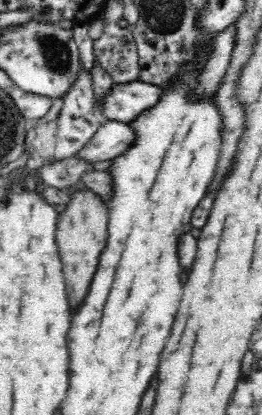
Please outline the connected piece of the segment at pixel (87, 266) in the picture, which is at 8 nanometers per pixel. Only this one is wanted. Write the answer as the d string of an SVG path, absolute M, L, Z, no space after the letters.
M90 190L71 194L70 204L61 210L59 236L57 237L58 252L62 261L66 280L67 298L71 310L77 310L92 287L101 254L103 254L108 238L108 207L101 198Z

